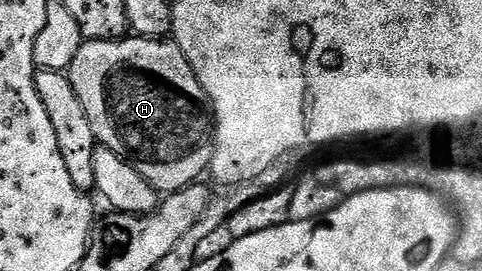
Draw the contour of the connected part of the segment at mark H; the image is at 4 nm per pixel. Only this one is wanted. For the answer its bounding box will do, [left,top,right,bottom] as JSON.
[68,36,216,195]

